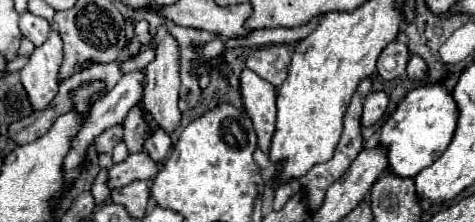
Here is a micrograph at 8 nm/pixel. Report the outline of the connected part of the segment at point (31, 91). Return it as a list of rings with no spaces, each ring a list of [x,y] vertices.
[[[57,31],[49,35],[49,39],[35,47],[29,63],[21,69],[21,83],[27,91],[29,103],[33,111],[45,109],[59,89],[59,67],[63,63],[63,43]]]

